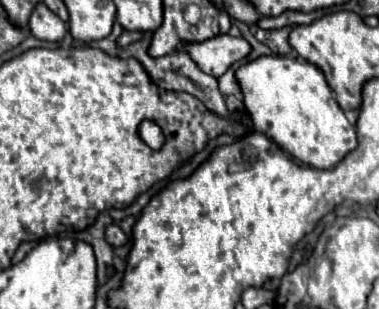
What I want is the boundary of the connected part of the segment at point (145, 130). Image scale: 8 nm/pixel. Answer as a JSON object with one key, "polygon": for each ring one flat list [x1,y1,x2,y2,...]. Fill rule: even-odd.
{"polygon":[[143,120,139,124,139,136,153,150,161,150,161,146,165,144,165,134,163,134,161,126,153,120]]}

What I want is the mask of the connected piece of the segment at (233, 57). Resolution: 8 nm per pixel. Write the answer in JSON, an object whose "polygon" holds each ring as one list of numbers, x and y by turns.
{"polygon":[[217,34,201,44,185,44,183,52,205,72,215,78,225,74,229,66,249,54,251,46,243,38,233,38,229,34]]}

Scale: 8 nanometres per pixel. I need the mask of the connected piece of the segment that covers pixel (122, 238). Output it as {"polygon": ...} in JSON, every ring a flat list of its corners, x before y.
{"polygon":[[111,224,111,226,107,228,105,236,107,236,107,242,109,242,111,246,115,246,115,248,127,244,127,236,123,234,123,230,121,230,117,224]]}

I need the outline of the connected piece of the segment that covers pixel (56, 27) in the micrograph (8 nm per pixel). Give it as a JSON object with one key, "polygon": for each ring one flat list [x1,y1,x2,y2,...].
{"polygon":[[39,2,33,8,33,14,29,18,29,30,35,38,47,42,57,42,67,34,65,22,55,12,51,12,43,2]]}

